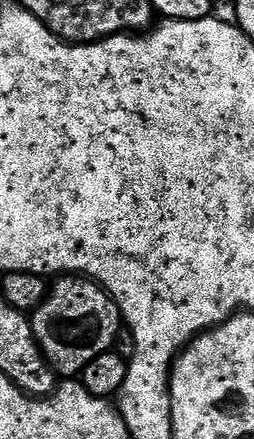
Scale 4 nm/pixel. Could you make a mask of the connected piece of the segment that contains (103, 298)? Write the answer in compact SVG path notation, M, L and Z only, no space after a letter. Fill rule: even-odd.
M59 276L50 283L47 299L30 311L31 327L37 344L43 349L47 365L56 375L71 380L97 356L114 347L121 327L121 315L115 301L97 282L86 276Z

